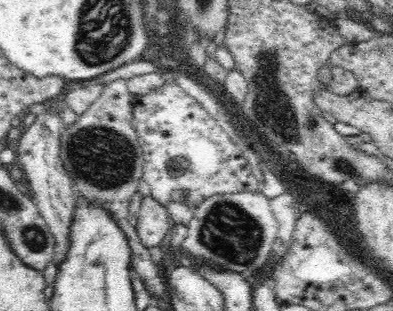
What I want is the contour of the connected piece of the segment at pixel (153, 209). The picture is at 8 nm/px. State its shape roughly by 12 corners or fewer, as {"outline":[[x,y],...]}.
{"outline":[[143,197],[136,216],[142,246],[158,247],[176,225],[164,204]]}

